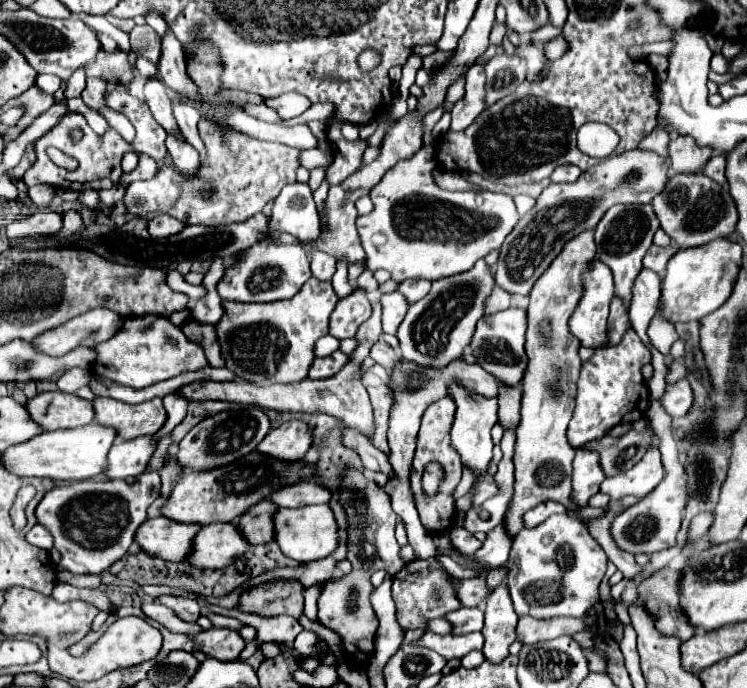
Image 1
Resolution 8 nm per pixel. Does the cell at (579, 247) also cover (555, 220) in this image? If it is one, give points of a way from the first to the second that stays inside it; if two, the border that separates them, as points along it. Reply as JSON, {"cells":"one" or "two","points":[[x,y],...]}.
{"cells":"two","points":[[528,296],[533,290],[535,283],[539,280],[539,277],[551,266],[557,255],[561,253],[565,243],[574,239],[579,233],[594,230]]}

